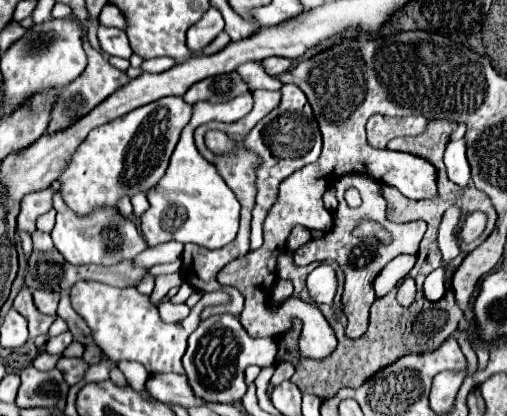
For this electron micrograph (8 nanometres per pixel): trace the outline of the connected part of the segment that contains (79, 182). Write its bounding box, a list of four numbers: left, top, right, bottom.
[58,96,192,216]

